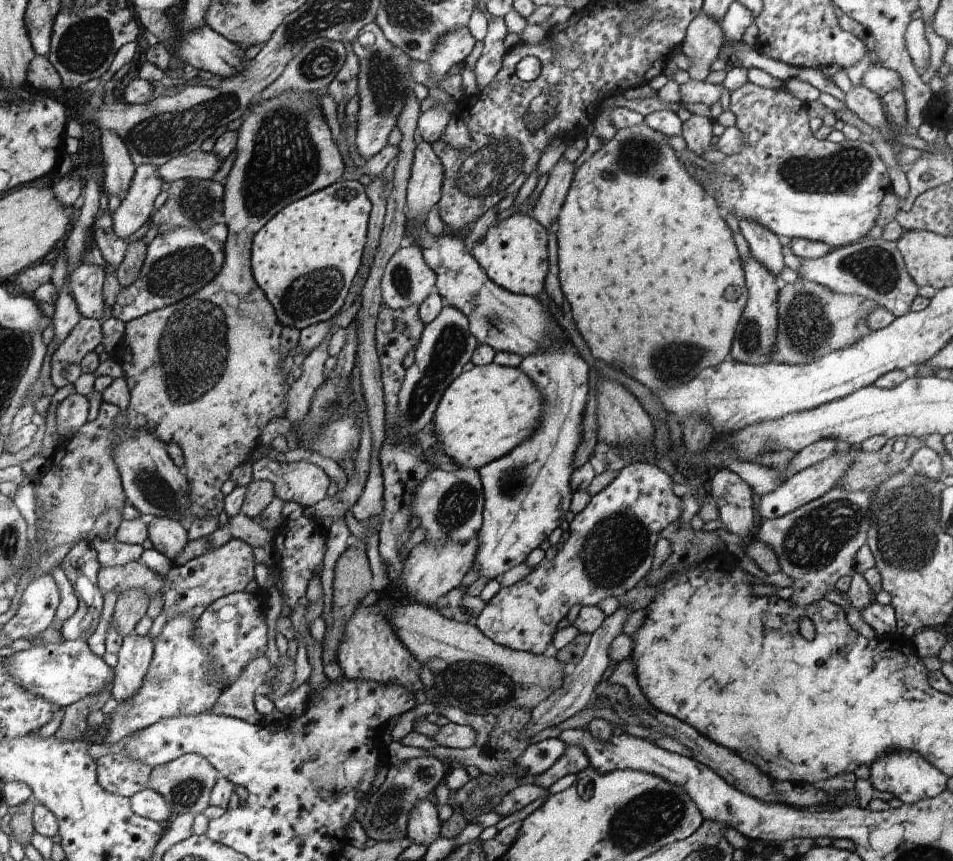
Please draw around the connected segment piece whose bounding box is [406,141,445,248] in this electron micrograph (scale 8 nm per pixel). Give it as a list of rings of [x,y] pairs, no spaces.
[[[430,143],[416,145],[411,162],[411,175],[407,184],[406,227],[411,228],[412,245],[421,248],[419,228],[426,221],[430,208],[441,197],[445,170]]]

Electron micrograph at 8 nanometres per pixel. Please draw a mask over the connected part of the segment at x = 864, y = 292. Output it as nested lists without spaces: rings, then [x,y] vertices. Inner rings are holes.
[[[862,237],[855,243],[834,248],[824,256],[802,259],[799,275],[819,282],[834,292],[860,295],[876,301],[887,308],[895,317],[910,311],[910,305],[918,294],[918,286],[907,271],[905,260],[894,241]]]

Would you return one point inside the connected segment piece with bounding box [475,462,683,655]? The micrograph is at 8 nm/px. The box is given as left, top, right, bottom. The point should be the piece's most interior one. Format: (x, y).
(610, 548)

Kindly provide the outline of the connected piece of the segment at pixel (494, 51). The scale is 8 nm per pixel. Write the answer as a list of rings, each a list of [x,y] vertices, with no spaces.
[[[490,17],[487,20],[487,35],[484,38],[482,54],[474,68],[477,88],[485,89],[503,65],[504,55],[508,49],[504,47],[504,38],[509,32],[503,17]]]

